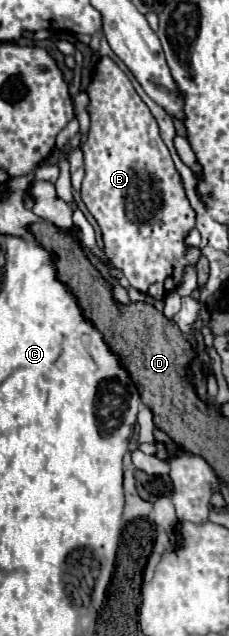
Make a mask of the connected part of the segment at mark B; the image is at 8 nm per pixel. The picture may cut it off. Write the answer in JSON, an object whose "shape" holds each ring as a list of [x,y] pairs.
{"shape":[[[110,57],[100,59],[100,63],[96,67],[96,75],[88,87],[88,95],[90,95],[90,105],[88,105],[90,131],[88,131],[86,143],[82,145],[84,169],[86,169],[86,177],[82,181],[82,201],[88,207],[88,211],[96,217],[96,221],[102,229],[102,239],[104,239],[102,251],[104,251],[108,263],[104,263],[102,257],[96,257],[80,241],[78,229],[76,229],[76,233],[72,231],[72,235],[76,235],[80,247],[84,249],[84,253],[88,253],[88,259],[92,261],[92,265],[98,269],[98,273],[110,285],[110,293],[120,295],[120,301],[126,301],[120,305],[128,304],[130,298],[128,291],[120,285],[120,281],[110,275],[110,269],[122,271],[122,275],[130,281],[130,285],[134,289],[140,289],[140,293],[150,295],[154,299],[162,299],[178,287],[184,267],[194,265],[200,257],[198,249],[186,249],[186,245],[184,245],[186,233],[194,227],[194,211],[184,195],[180,175],[174,169],[170,153],[160,139],[158,125],[156,125],[154,117],[150,115],[144,101],[138,97],[130,79],[118,69],[118,65]]]}

